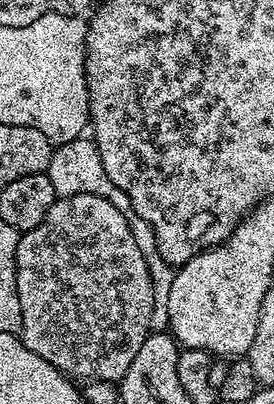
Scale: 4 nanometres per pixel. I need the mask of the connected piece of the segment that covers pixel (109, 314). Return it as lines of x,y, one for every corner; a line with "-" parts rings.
98,195
57,198
47,217
18,238
17,292
21,310
19,338
31,353
43,357
74,381
116,384
127,373
151,330
155,293
147,261
143,261
143,253
135,245
135,233
131,233
127,217

